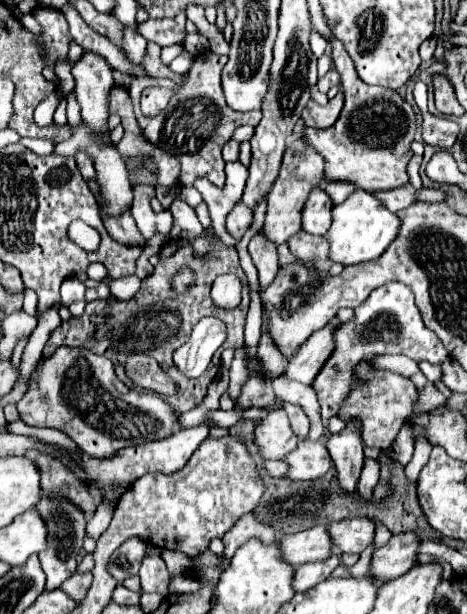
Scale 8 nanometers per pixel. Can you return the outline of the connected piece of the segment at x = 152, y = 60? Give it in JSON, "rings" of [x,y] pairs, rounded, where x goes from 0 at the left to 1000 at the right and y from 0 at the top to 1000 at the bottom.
{"rings":[[[319,68],[319,72],[315,72],[315,91],[308,91],[304,101],[310,114],[317,116],[317,122],[321,125],[375,130],[375,134],[383,137],[383,134],[392,130],[392,124],[370,121],[370,117],[366,117],[366,114],[362,114],[353,104],[345,104],[340,88],[345,88],[345,75],[340,75],[340,72],[332,72],[332,68]]]}

